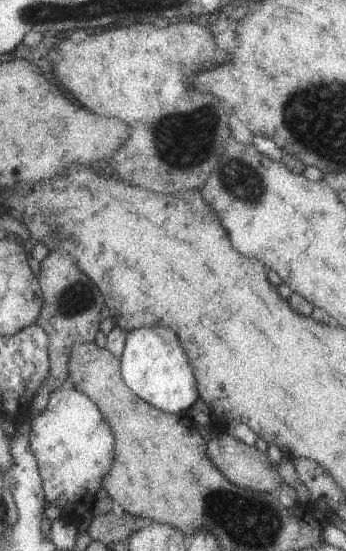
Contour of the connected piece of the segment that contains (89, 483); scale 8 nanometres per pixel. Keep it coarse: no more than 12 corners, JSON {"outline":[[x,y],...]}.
{"outline":[[50,392],[28,440],[46,505],[92,500],[115,455],[100,410]]}

